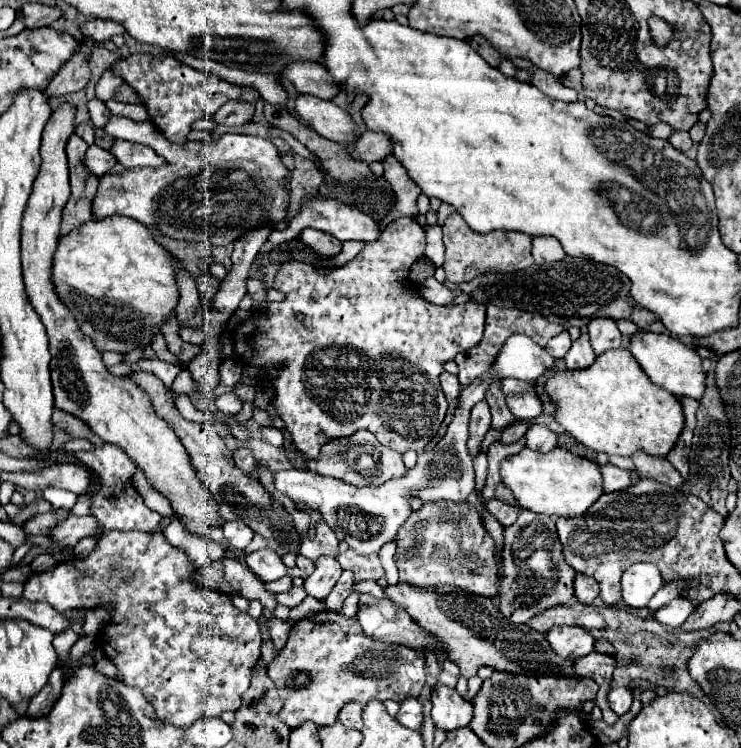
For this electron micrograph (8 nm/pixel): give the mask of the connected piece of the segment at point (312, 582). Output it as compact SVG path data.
M321 556L315 562L315 572L311 576L305 578L305 592L317 600L325 600L329 596L329 592L333 590L333 586L337 584L339 576L341 576L341 566L337 562L337 558L331 556Z

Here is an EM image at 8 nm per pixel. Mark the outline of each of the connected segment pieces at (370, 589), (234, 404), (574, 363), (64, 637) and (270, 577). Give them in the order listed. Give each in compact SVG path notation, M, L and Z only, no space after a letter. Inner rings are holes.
M373 580L355 584L355 592L367 592L367 594L371 594L371 596L385 596L383 588L381 588L377 582L373 582Z
M233 392L219 396L219 398L215 400L215 404L217 404L217 408L219 408L225 416L233 416L233 414L239 414L239 412L241 412L241 400L239 400Z
M581 334L579 340L573 342L571 350L567 352L567 356L563 358L565 360L565 366L567 370L581 370L581 368L587 368L595 362L595 352L591 348L591 342L589 342L589 336L587 334Z
M63 630L63 634L55 634L55 640L53 640L53 646L57 650L57 658L59 662L67 660L69 658L69 652L73 648L73 644L79 640L79 636L73 632L73 630Z
M269 548L245 554L243 560L261 582L273 582L273 580L279 580L287 574L287 568L281 562L281 558Z

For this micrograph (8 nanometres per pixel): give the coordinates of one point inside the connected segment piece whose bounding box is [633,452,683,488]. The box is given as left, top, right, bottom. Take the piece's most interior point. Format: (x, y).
(659, 469)

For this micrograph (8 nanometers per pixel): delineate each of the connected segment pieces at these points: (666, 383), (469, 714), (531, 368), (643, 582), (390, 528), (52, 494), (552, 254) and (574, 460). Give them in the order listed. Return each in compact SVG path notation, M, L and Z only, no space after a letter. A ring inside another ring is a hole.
M635 334L629 350L639 360L643 372L651 378L653 384L665 388L667 392L683 398L701 400L705 394L705 372L701 368L701 358L695 348L685 346L673 336L667 334Z
M437 686L431 690L431 718L437 728L451 732L457 728L463 728L473 718L473 704L467 702L455 688Z
M513 334L501 348L491 374L499 374L501 378L537 380L555 368L557 358L553 358L545 348L523 334Z
M633 564L621 578L623 604L629 608L645 608L655 592L663 586L663 578L657 566Z
M491 378L475 380L471 386L467 386L459 396L459 406L455 410L455 418L449 424L447 434L439 440L435 450L419 454L417 466L407 472L407 476L399 480L389 480L383 486L367 486L367 488L355 488L339 480L341 484L327 484L319 488L319 496L315 490L315 496L307 496L309 508L315 506L323 514L323 520L333 528L337 538L341 542L347 542L351 550L363 556L371 556L379 552L379 548L393 540L399 526L409 516L409 498L419 496L423 502L437 502L437 500L467 500L471 490L475 490L475 474L473 474L473 458L467 450L467 422L471 408L483 400L487 388L491 384ZM347 518L353 522L365 522L369 526L347 526ZM367 518L367 520L363 520Z
M47 488L43 490L43 498L53 506L53 508L63 508L63 510L71 510L77 502L77 496L67 492L67 490L59 490L59 488Z
M539 236L533 238L533 248L531 248L533 260L535 264L547 264L547 262L559 262L565 258L563 248L559 246L559 242L551 236Z
M523 448L501 462L501 480L509 486L521 508L545 516L581 516L603 494L599 464L579 458L563 448L555 448L545 454Z

